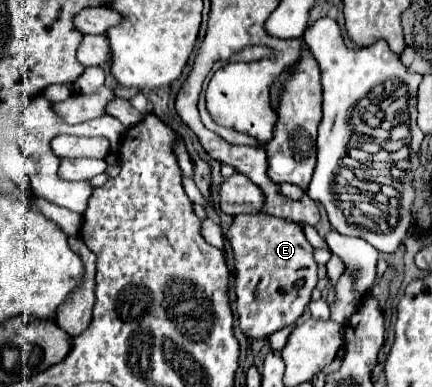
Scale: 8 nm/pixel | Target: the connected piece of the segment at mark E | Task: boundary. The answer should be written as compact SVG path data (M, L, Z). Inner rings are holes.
M265 212L241 214L229 226L227 240L235 252L235 294L241 330L249 338L267 338L293 324L305 312L317 284L317 264L303 228Z

